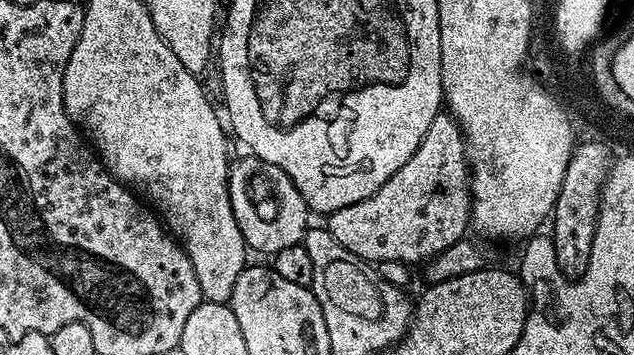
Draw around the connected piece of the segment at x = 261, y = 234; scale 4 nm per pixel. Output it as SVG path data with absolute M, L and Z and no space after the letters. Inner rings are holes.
M243 154L231 161L227 170L229 180L229 203L232 206L234 219L237 227L240 228L241 235L244 236L247 247L251 251L266 253L266 256L273 256L284 248L297 246L305 237L309 227L308 216L310 209L303 196L300 195L299 189L292 183L292 178L283 170L271 171L272 188L276 196L276 216L274 220L265 218L264 215L258 214L255 204L248 199L248 180L250 174L255 168L258 168L258 161L254 155Z

